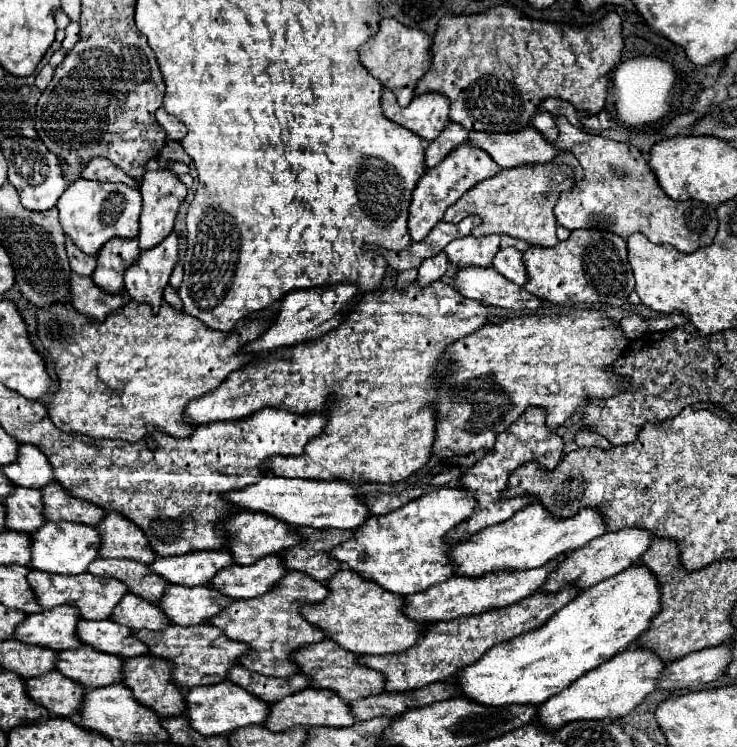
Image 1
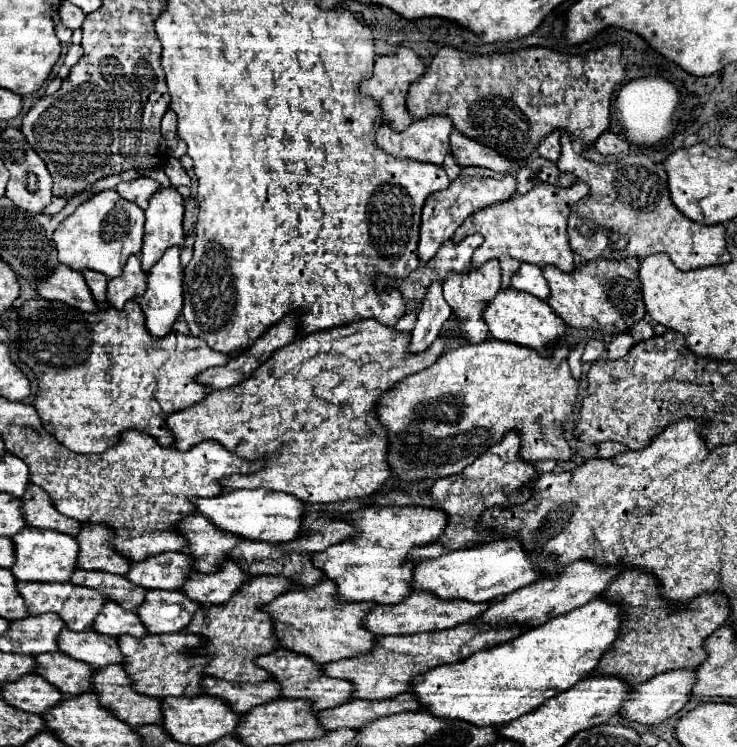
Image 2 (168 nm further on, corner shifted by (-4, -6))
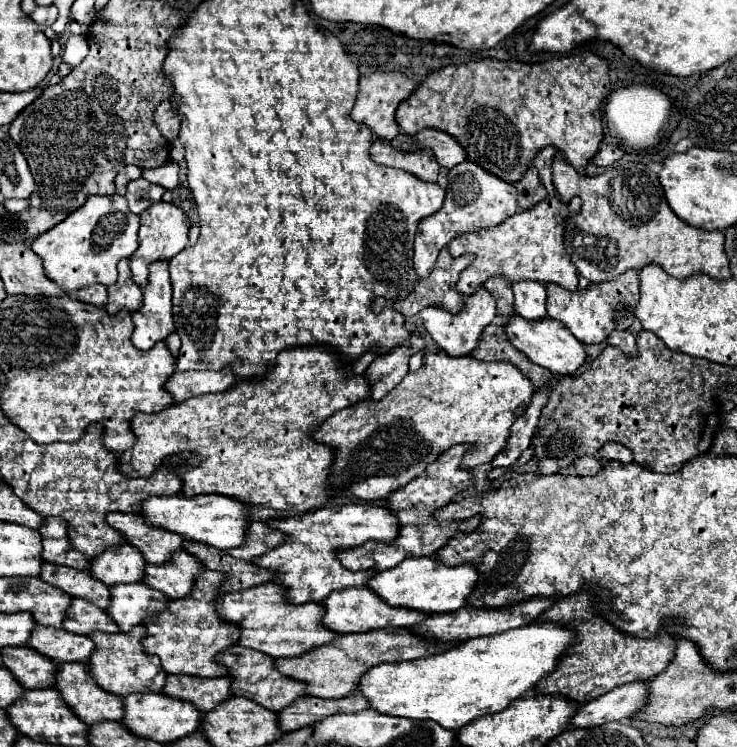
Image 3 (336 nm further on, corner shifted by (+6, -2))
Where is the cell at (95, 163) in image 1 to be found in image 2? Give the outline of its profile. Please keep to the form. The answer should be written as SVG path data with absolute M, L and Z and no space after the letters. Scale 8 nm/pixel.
M139 177L139 179L135 179L135 181L121 183L121 185L117 187L117 193L119 193L123 199L127 199L127 201L131 201L131 203L137 203L141 209L145 209L147 203L149 203L149 199L151 199L151 195L157 193L159 187L161 187L161 185L159 185L157 181L153 181L153 179L149 179L149 177Z

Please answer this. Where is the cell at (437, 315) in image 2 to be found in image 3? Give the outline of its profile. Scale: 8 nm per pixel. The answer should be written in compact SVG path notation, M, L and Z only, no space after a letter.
M411 331L409 343L413 347L395 347L393 351L379 355L367 369L369 383L371 383L371 399L385 397L393 387L401 383L401 379L409 371L409 359L411 355L423 351L423 337L419 331Z

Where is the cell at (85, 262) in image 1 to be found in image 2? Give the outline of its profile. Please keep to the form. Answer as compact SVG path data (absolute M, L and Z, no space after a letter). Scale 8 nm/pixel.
M83 271L85 275L85 283L91 289L93 299L97 301L97 305L105 305L107 303L107 277L99 275L97 271Z

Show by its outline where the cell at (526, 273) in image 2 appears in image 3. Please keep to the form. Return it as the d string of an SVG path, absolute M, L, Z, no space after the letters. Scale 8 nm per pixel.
M521 281L511 283L511 289L515 293L515 311L531 321L547 317L545 311L545 287L541 283L533 281Z

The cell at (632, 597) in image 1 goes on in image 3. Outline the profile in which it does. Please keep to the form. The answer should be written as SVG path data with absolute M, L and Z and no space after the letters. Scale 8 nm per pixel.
M529 623L493 637L459 643L433 657L377 665L361 677L359 693L381 713L433 719L451 731L459 731L477 717L499 713L515 699L533 693L533 687L557 667L557 659L569 647L573 647L573 631L567 631L567 627Z

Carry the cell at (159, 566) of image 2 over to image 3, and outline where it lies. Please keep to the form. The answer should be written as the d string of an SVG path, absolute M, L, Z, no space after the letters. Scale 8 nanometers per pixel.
M125 543L91 559L91 575L103 583L143 583L145 557L137 547Z

